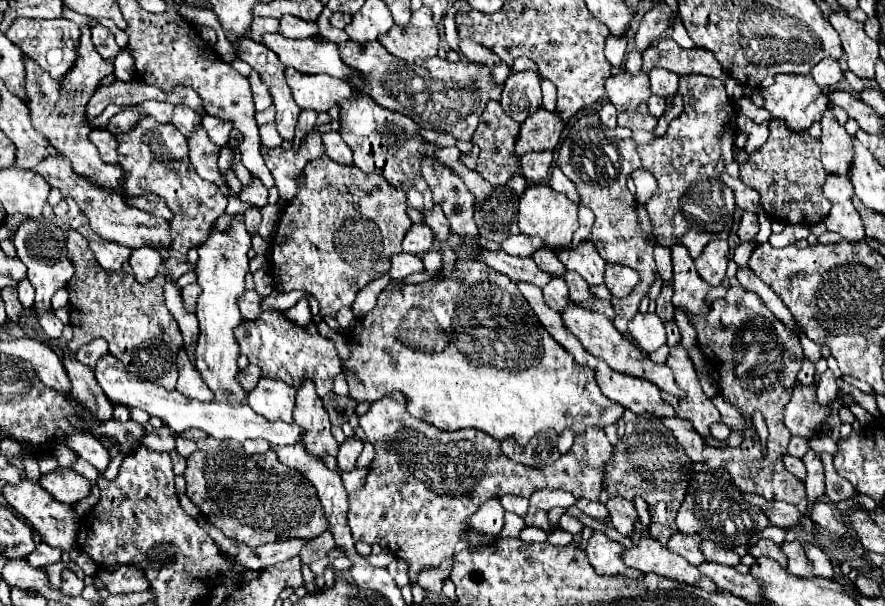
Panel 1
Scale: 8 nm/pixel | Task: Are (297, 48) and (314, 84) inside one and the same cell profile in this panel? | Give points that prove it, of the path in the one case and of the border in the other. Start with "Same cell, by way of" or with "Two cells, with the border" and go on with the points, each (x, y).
Two cells, with the border (286, 68), (294, 67), (297, 71), (304, 74), (327, 74), (331, 75), (331, 77), (342, 79), (351, 85), (354, 97)

